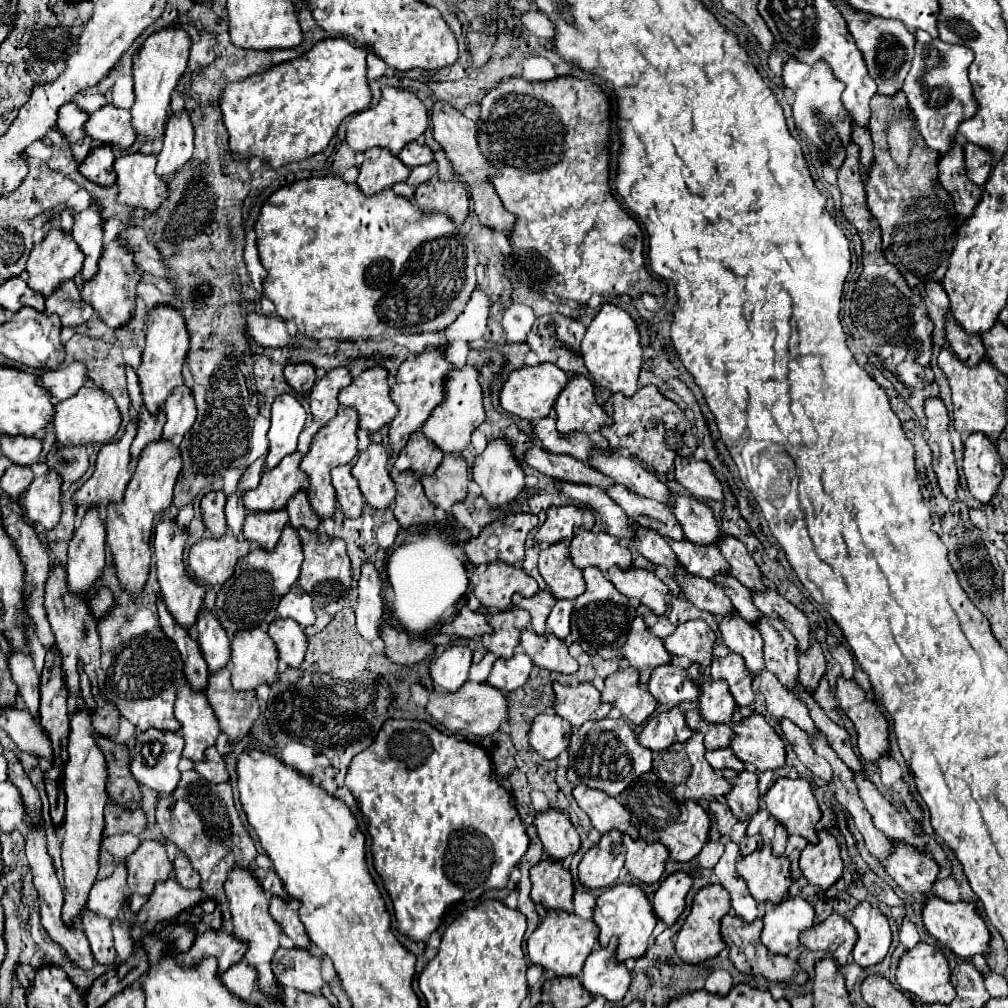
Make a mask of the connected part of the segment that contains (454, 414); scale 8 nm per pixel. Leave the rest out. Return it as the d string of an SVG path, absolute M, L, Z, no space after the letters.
M464 366L454 368L444 378L444 400L436 406L430 418L424 422L422 432L428 440L432 440L444 454L460 454L470 444L470 434L484 422L484 406L482 406L482 386L478 382L478 368Z

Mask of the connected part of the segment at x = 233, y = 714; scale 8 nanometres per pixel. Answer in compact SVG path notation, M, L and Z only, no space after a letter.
M222 668L220 672L212 672L208 676L208 692L206 692L216 718L220 720L220 728L228 734L230 742L238 742L240 738L244 738L248 734L248 730L252 728L252 724L260 718L260 706L256 700L254 692L236 692L230 684L230 670Z

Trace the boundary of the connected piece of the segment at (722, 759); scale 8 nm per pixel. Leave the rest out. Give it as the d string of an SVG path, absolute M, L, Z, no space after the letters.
M718 748L718 750L710 750L706 752L706 760L714 770L724 770L724 768L732 768L736 772L744 770L744 762L740 762L734 752L730 748Z

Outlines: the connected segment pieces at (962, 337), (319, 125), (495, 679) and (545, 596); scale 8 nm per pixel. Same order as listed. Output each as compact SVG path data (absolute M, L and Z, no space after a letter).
M946 320L946 332L948 332L948 342L954 354L966 364L966 366L976 366L986 358L986 348L980 340L978 334L966 334L956 320Z
M344 38L320 40L310 52L276 64L260 76L228 84L220 108L236 158L260 156L272 168L298 162L322 152L336 134L342 120L362 112L372 100L368 86L368 46L354 46Z
M516 652L512 658L504 660L504 658L498 658L492 666L492 672L488 674L488 684L498 688L498 690L506 690L506 692L512 692L520 686L526 684L528 676L530 676L530 670L532 670L532 660L528 660L528 656L524 652Z
M536 592L530 598L524 598L520 594L512 596L514 608L522 608L522 610L530 612L530 616L532 616L530 624L532 624L536 634L542 634L546 630L546 618L548 618L554 602L556 602L556 598L550 592Z

